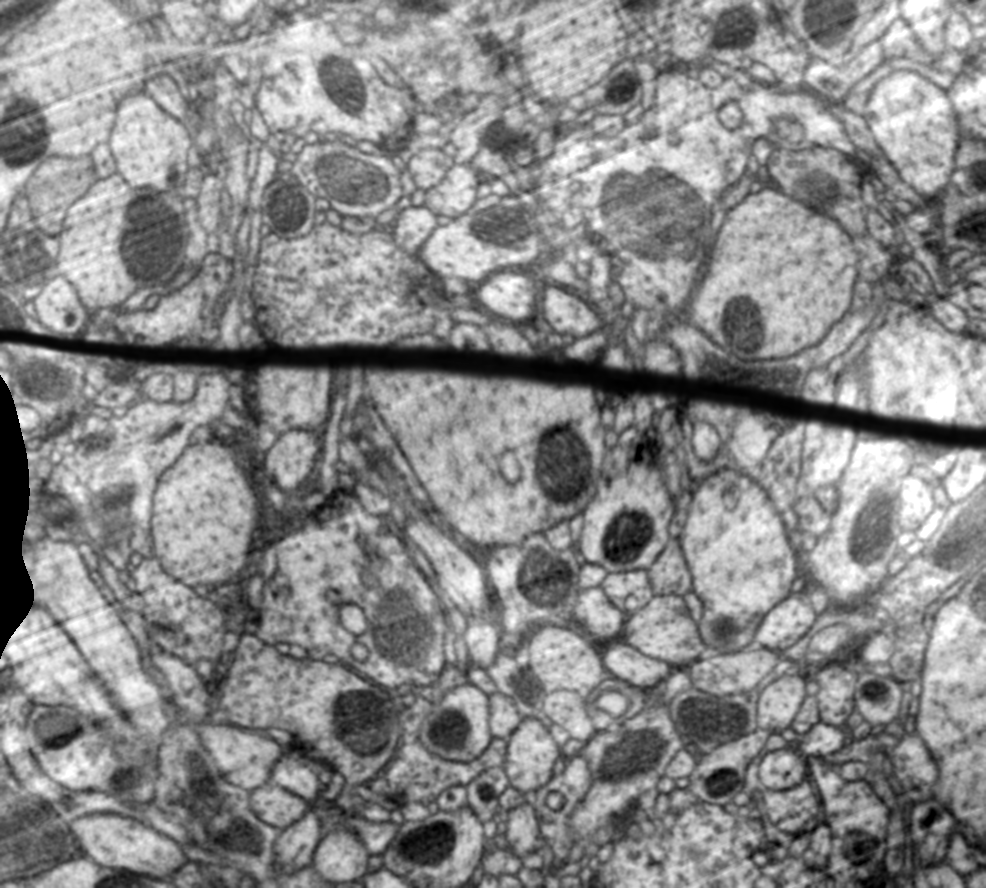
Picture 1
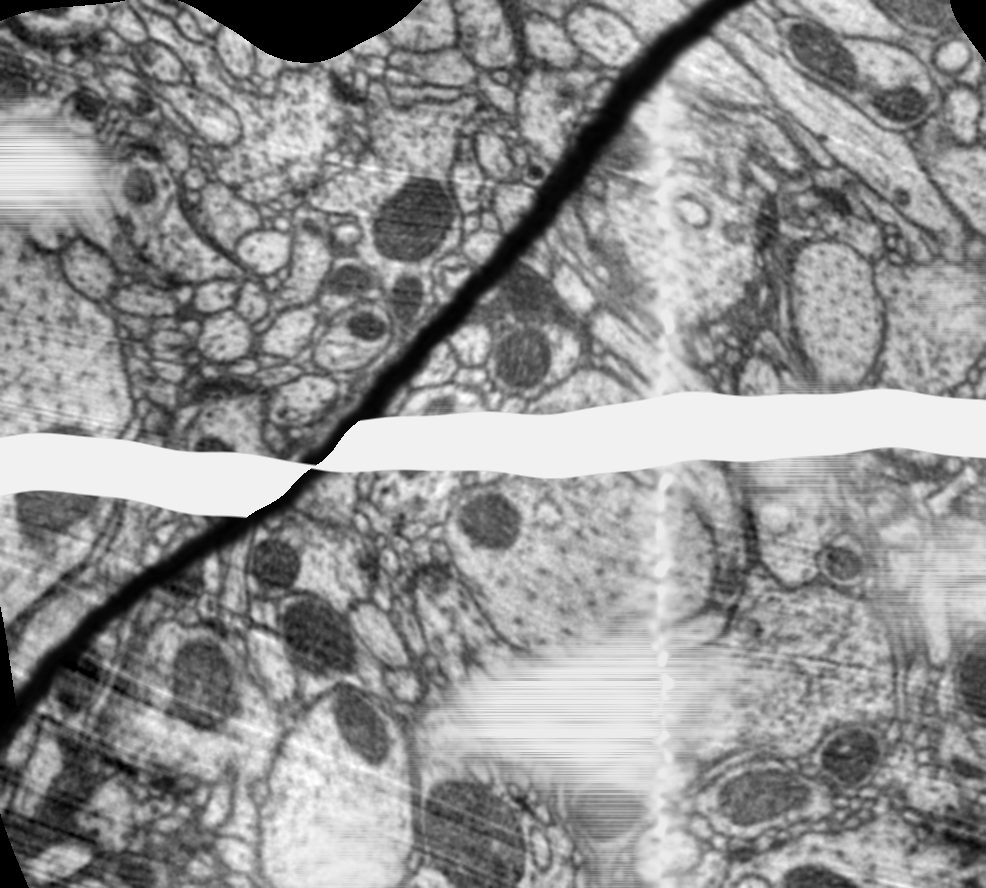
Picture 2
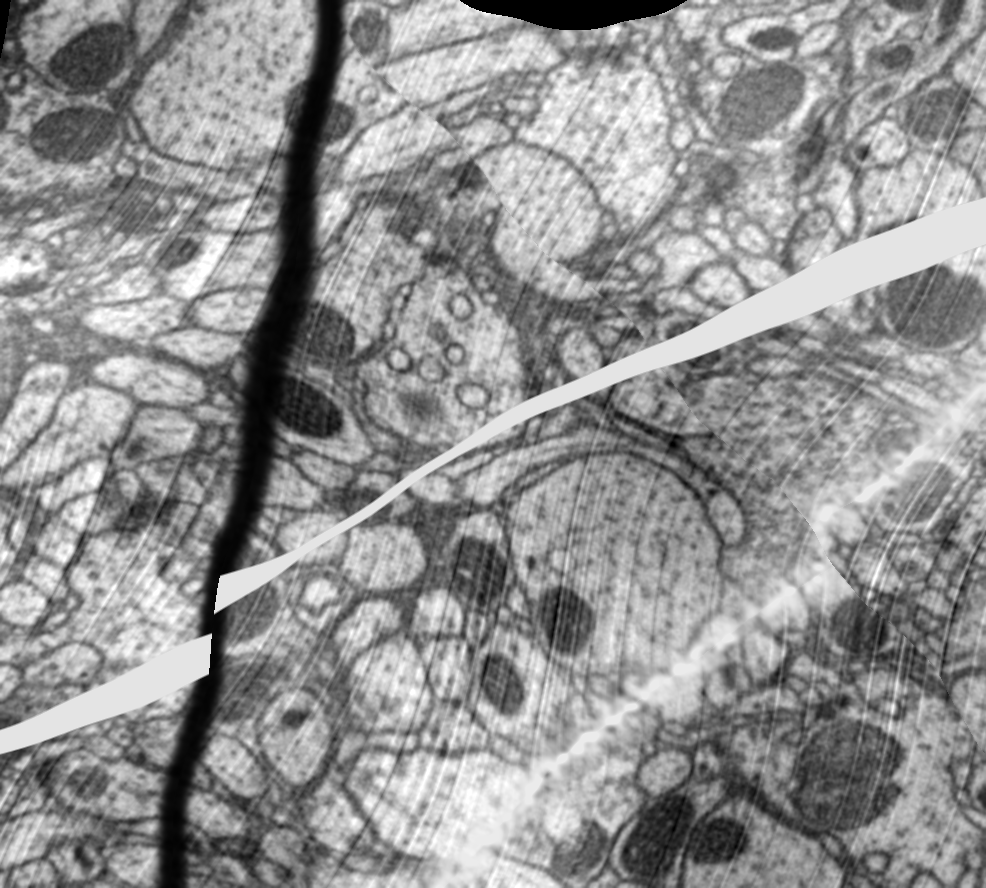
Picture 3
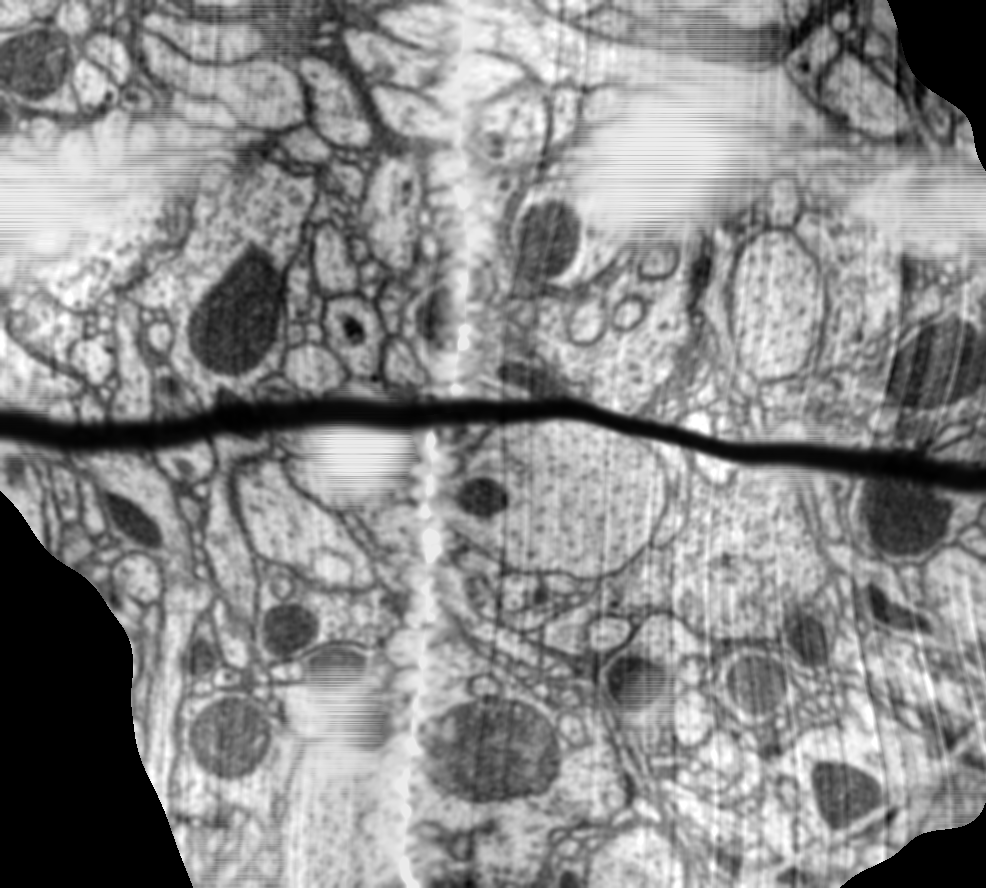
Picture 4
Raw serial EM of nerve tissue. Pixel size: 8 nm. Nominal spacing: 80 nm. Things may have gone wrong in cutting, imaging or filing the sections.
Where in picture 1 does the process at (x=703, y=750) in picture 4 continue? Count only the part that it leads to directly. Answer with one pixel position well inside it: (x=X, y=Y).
(x=429, y=165)

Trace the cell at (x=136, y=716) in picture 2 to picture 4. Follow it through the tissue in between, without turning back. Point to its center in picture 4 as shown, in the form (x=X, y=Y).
(x=228, y=751)

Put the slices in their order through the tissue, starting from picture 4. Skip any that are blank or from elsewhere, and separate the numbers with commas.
4, 2, 3, 1

